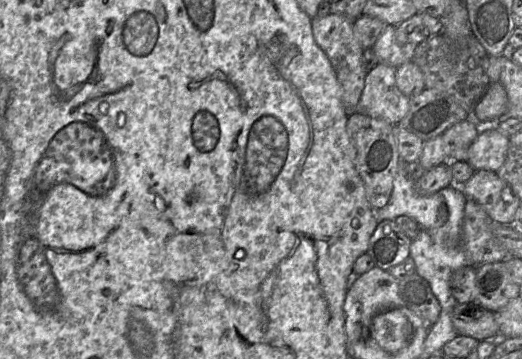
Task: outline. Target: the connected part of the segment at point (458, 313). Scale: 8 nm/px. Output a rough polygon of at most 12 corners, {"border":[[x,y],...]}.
{"border":[[456,302],[451,321],[458,335],[500,339],[495,312]]}

